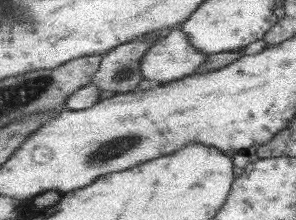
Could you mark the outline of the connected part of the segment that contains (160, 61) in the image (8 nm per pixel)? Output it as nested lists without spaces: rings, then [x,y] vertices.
[[[173,28],[147,51],[141,68],[145,79],[164,84],[194,75],[206,60],[208,54],[195,48],[183,29]]]

